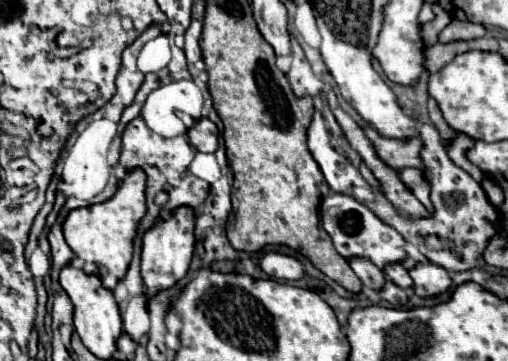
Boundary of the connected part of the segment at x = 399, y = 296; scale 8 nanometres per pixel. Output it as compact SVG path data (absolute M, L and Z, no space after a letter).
M386 281L384 289L380 291L380 297L384 301L392 303L394 307L400 307L400 305L406 305L408 303L408 293L402 287L398 287L396 283L392 283L392 281Z

